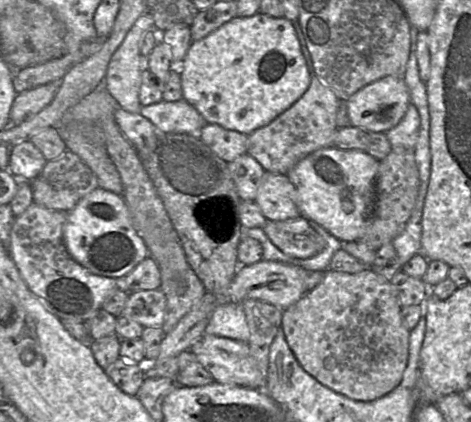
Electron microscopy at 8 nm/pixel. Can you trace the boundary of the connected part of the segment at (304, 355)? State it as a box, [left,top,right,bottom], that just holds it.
[281,269,410,401]

